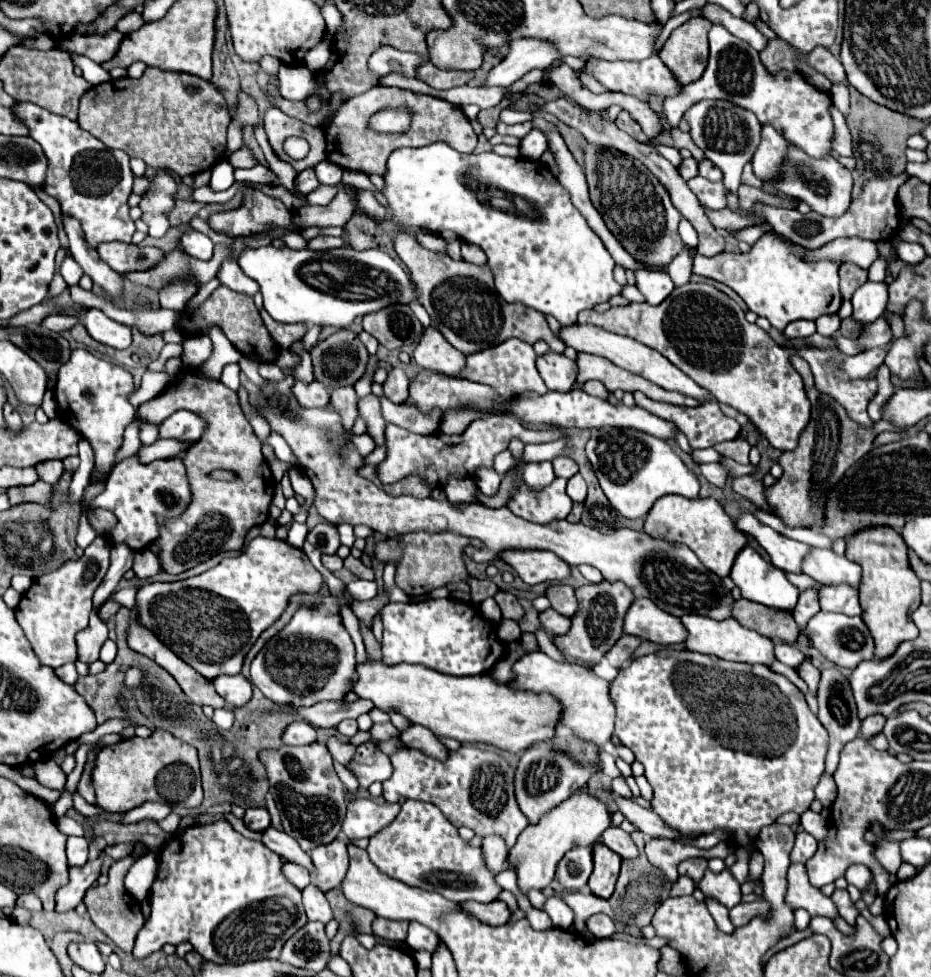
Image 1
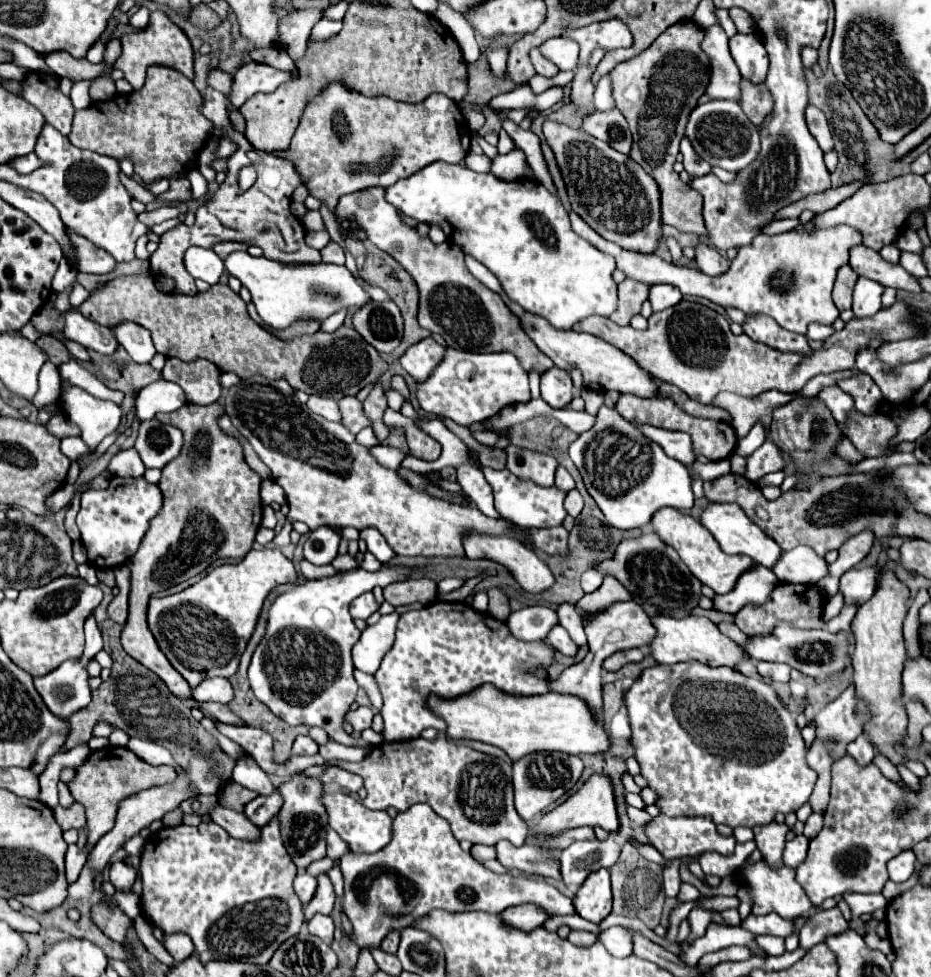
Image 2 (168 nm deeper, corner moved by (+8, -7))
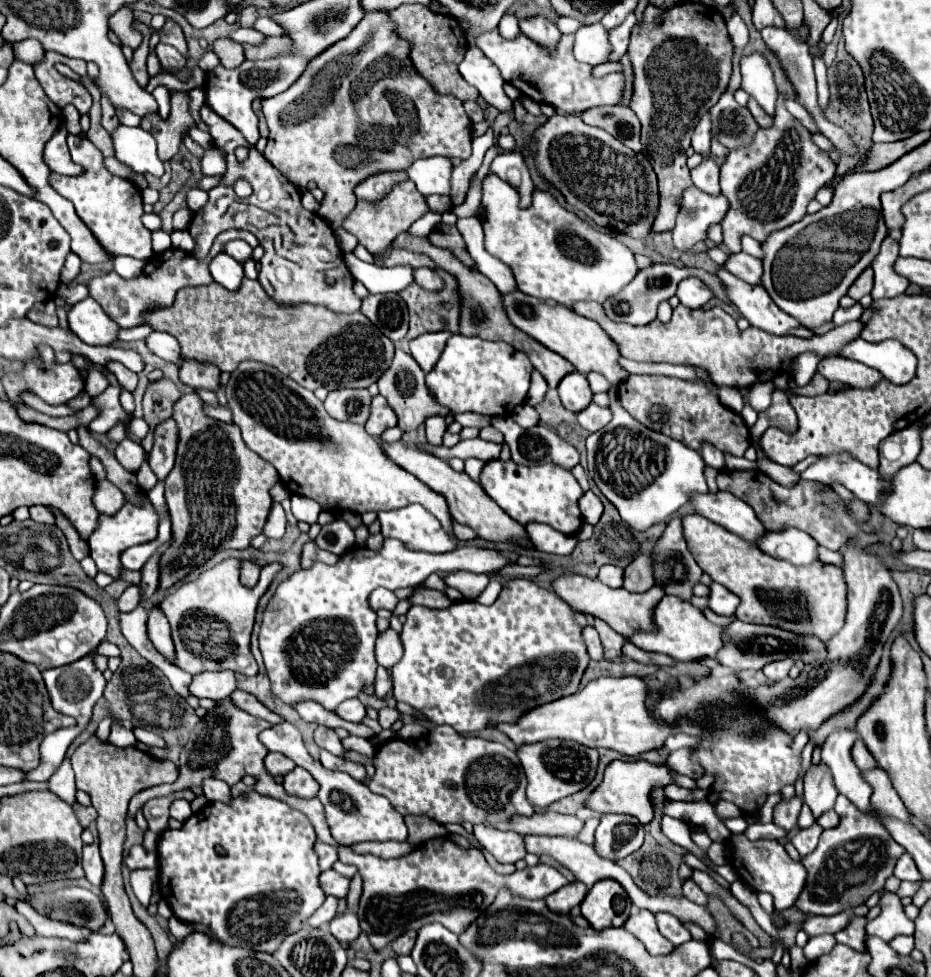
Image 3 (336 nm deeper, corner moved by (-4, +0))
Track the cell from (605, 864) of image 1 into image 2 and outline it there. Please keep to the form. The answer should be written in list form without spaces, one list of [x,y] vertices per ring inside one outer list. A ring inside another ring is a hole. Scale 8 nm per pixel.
[[[600,869],[592,873],[574,897],[576,913],[592,923],[600,923],[612,911],[612,891],[610,891],[610,873]]]

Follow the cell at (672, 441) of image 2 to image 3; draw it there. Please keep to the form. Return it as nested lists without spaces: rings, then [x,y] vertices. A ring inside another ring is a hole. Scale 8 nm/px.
[[[704,442],[704,444],[700,446],[700,454],[702,454],[702,458],[704,458],[704,462],[706,462],[708,466],[718,468],[718,470],[726,468],[726,464],[724,464],[724,454],[722,454],[718,448],[714,448],[712,444]]]

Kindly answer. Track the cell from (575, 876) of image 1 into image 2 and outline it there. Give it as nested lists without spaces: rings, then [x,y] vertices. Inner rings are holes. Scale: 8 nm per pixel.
[[[610,833],[604,841],[590,839],[590,841],[576,841],[568,849],[562,851],[562,879],[568,887],[580,887],[584,879],[604,869],[610,869],[620,857],[620,843],[616,841],[618,833]]]

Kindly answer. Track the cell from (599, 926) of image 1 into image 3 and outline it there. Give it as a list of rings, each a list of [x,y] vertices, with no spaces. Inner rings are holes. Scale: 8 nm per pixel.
[[[642,910],[638,914],[632,914],[628,918],[628,924],[624,924],[624,928],[634,934],[650,954],[668,954],[674,950],[674,944],[668,942],[656,926],[656,920],[652,916],[652,912]]]

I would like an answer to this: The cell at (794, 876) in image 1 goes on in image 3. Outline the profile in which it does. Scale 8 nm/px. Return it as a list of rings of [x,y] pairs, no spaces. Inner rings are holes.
[[[732,834],[730,838],[730,856],[732,866],[738,870],[742,882],[752,886],[756,892],[768,892],[774,898],[774,910],[782,912],[798,900],[800,892],[804,890],[808,872],[802,862],[794,862],[784,846],[778,840],[748,840],[744,834]]]

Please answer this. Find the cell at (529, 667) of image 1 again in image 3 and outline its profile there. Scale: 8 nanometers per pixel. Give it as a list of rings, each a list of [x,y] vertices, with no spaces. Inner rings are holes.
[[[560,576],[554,580],[552,586],[554,586],[554,592],[574,610],[586,612],[604,620],[614,632],[620,632],[620,636],[624,636],[626,640],[630,640],[632,634],[636,632],[656,630],[656,622],[652,620],[652,610],[656,602],[660,602],[664,596],[664,590],[660,586],[654,586],[644,594],[632,594],[624,588],[608,588],[600,580],[590,580],[584,576]]]

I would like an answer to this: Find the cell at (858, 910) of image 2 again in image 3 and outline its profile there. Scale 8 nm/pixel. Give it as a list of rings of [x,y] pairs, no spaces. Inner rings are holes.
[[[880,892],[880,914],[866,924],[866,932],[870,936],[878,936],[884,942],[892,940],[898,934],[914,934],[914,922],[906,918],[900,898],[894,892]]]

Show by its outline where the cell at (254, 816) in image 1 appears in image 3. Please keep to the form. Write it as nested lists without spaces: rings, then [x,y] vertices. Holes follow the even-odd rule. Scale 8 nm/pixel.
[[[296,766],[290,774],[284,776],[282,786],[290,796],[300,796],[300,798],[314,798],[318,792],[318,784],[312,778],[312,774],[300,766]]]

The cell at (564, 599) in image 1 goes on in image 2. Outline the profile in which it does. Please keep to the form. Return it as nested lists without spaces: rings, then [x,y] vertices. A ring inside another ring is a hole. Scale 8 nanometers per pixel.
[[[564,603],[564,605],[558,607],[556,613],[558,613],[558,619],[560,619],[560,625],[564,625],[566,631],[572,635],[572,641],[578,643],[580,647],[588,645],[584,627],[582,627],[582,619],[580,619],[580,613],[576,611],[576,607],[572,607],[570,603]]]

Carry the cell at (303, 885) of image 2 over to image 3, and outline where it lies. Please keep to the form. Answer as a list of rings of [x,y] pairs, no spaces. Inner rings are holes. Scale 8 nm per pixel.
[[[326,870],[320,874],[320,886],[324,888],[324,894],[332,894],[336,898],[344,898],[348,892],[348,884],[350,880],[336,874],[334,870]]]

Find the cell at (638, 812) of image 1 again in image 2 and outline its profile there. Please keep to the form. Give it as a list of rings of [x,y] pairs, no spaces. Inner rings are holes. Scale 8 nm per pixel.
[[[658,815],[656,819],[652,819],[646,827],[644,827],[648,839],[652,841],[652,845],[668,859],[680,859],[680,857],[698,857],[706,851],[716,851],[722,855],[732,855],[734,853],[734,845],[736,839],[732,837],[724,837],[716,831],[716,825],[712,823],[710,817],[668,817],[668,815]]]

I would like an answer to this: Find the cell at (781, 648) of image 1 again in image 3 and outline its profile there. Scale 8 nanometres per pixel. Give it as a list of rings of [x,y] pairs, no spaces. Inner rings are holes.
[[[780,660],[780,662],[770,662],[762,668],[762,672],[770,678],[770,680],[784,680],[788,678],[788,672],[790,668],[794,666],[792,660]]]

